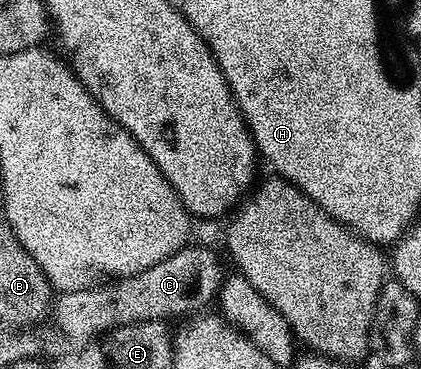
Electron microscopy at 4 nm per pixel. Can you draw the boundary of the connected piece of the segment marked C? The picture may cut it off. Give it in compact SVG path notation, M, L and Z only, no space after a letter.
M192 243L170 255L170 259L146 267L146 271L113 280L113 285L104 285L101 289L78 287L72 293L59 294L51 306L50 318L53 327L66 340L92 343L99 333L104 335L135 321L164 321L168 317L195 314L199 305L219 294L221 280L220 261L215 251Z

